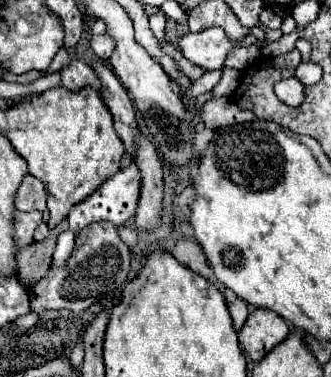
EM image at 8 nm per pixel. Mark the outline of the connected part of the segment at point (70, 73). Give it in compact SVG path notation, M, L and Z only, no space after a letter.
M74 59L68 67L64 67L60 71L60 75L62 75L62 87L66 87L70 91L78 91L78 89L84 89L84 87L92 87L98 93L102 91L100 79L96 77L94 69L90 65L86 65L84 61Z

